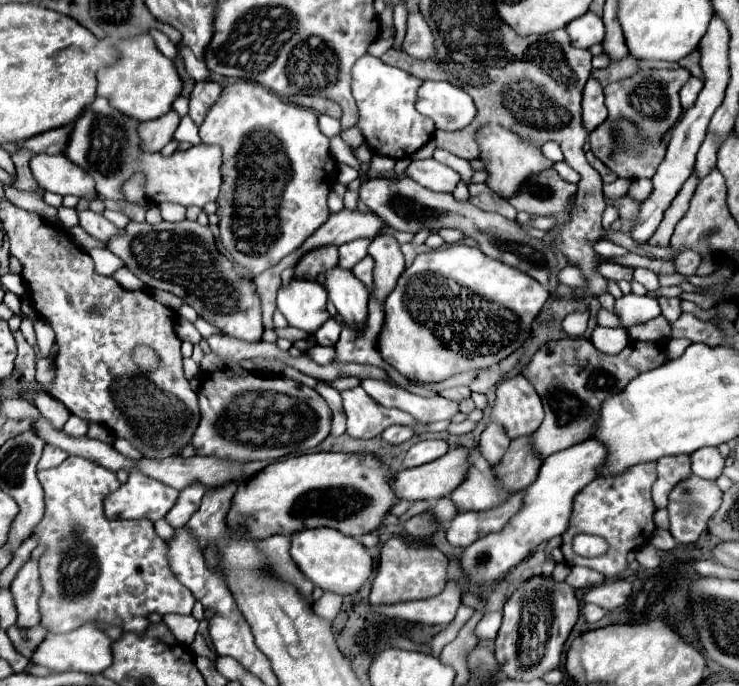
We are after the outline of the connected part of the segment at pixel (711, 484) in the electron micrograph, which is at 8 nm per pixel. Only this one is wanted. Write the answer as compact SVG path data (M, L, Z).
M697 475L681 481L669 495L671 535L677 543L695 543L707 529L709 517L721 505L721 491L715 481L697 479Z

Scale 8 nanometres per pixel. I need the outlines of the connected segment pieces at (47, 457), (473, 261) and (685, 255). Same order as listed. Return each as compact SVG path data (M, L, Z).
M47 445L43 449L43 457L39 461L39 469L51 469L51 467L57 467L59 463L63 463L69 455L63 451L63 449L57 449L53 445Z
M453 245L445 249L431 249L413 261L397 281L397 287L383 303L385 321L377 337L377 351L383 361L397 369L407 379L443 381L455 373L471 369L491 369L501 359L515 353L531 335L531 323L549 299L549 291L529 275L493 261L477 247Z
M681 251L673 263L675 263L675 271L677 273L681 273L685 277L687 275L695 275L695 269L701 263L701 255L695 253L695 251Z

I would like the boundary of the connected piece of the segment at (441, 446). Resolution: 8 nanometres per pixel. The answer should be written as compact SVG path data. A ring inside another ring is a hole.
M423 439L423 441L415 443L415 445L407 451L403 465L405 465L405 467L425 465L425 463L429 463L429 461L435 461L435 459L443 457L447 451L449 451L447 441L441 441L441 439Z

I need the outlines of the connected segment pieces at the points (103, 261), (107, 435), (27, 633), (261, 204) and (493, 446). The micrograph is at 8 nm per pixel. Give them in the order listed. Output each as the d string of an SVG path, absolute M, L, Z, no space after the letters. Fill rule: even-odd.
M95 247L89 251L89 255L93 257L95 271L101 275L111 276L123 263L117 255L113 255L109 249L105 247Z
M89 423L89 431L87 431L87 437L93 437L93 439L99 439L99 441L105 441L105 443L113 443L113 435L107 427L101 427L97 423Z
M13 625L13 627L9 627L7 629L7 635L9 635L9 639L13 641L13 645L15 645L15 649L21 653L21 655L25 655L25 657L31 657L33 655L33 651L37 649L37 645L47 637L47 627L43 627L43 625L35 625L35 627L31 627L31 629L21 629L21 627L17 627L17 625Z
M239 81L233 85L227 85L219 97L219 101L211 107L211 111L207 113L205 121L199 127L199 137L203 143L207 145L219 145L223 149L223 185L221 185L221 195L217 197L217 215L219 215L219 229L221 229L221 241L225 245L225 251L229 253L229 257L239 263L245 271L249 271L249 275L259 275L263 271L267 271L269 267L277 265L283 257L287 257L289 253L293 253L297 247L301 247L301 243L313 235L313 231L317 231L317 227L321 227L325 223L325 219L329 217L329 207L327 207L327 195L331 191L331 185L335 183L335 159L329 153L329 139L319 131L317 127L317 115L309 109L303 109L295 103L285 103L279 95L271 93L269 89L261 87L259 83L251 83L251 81Z
M489 425L481 433L479 451L489 461L489 465L499 465L501 463L501 457L505 455L505 451L509 447L509 443L511 443L511 439L505 435L505 431L501 431L501 427Z

